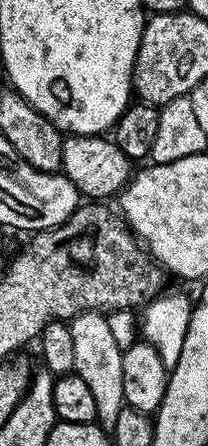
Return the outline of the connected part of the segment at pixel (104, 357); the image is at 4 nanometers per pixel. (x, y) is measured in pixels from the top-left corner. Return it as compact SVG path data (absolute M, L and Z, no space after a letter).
M102 312L79 313L72 317L69 326L73 337L75 358L74 372L85 379L89 392L97 403L97 415L95 421L104 429L111 430L117 423L117 415L125 407L125 379L121 371L123 351L117 347L112 332L109 331L109 323Z

